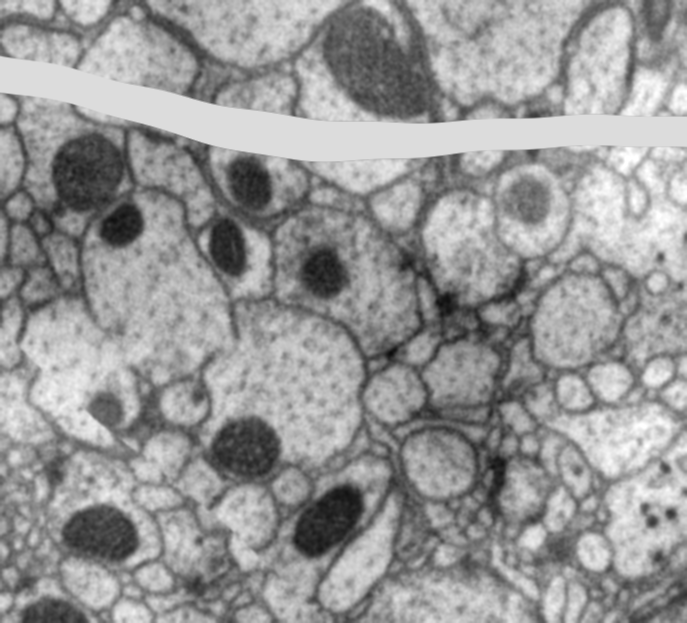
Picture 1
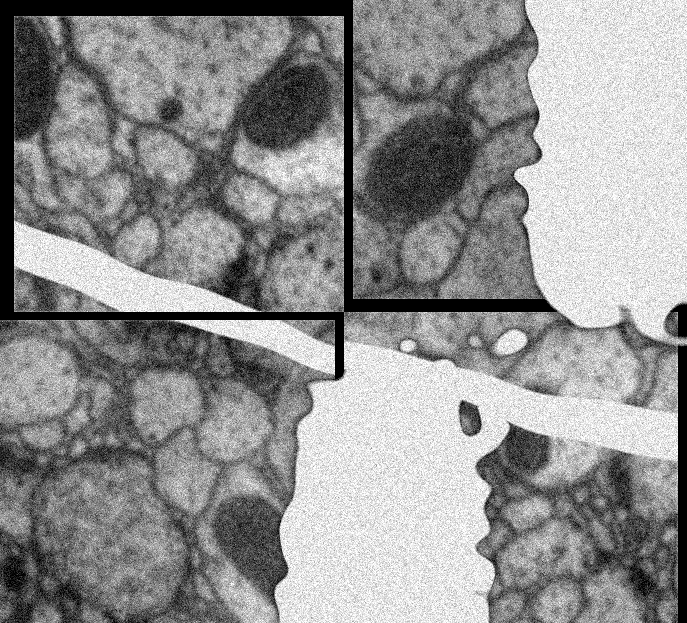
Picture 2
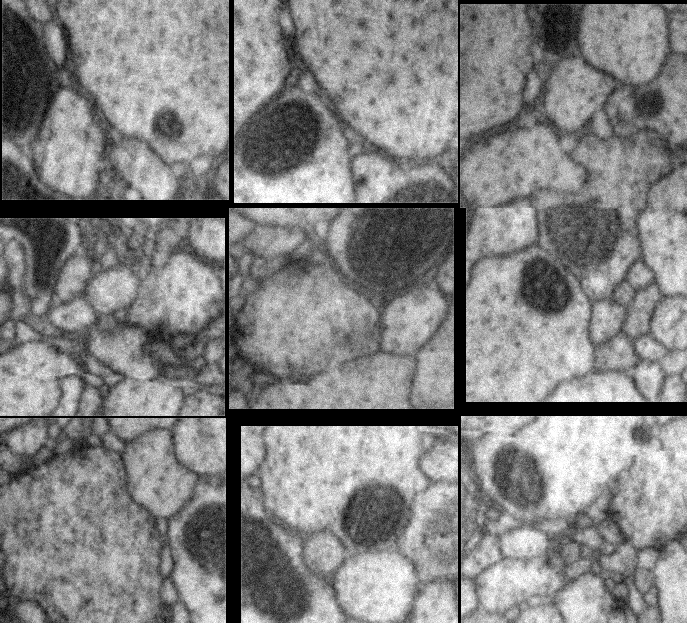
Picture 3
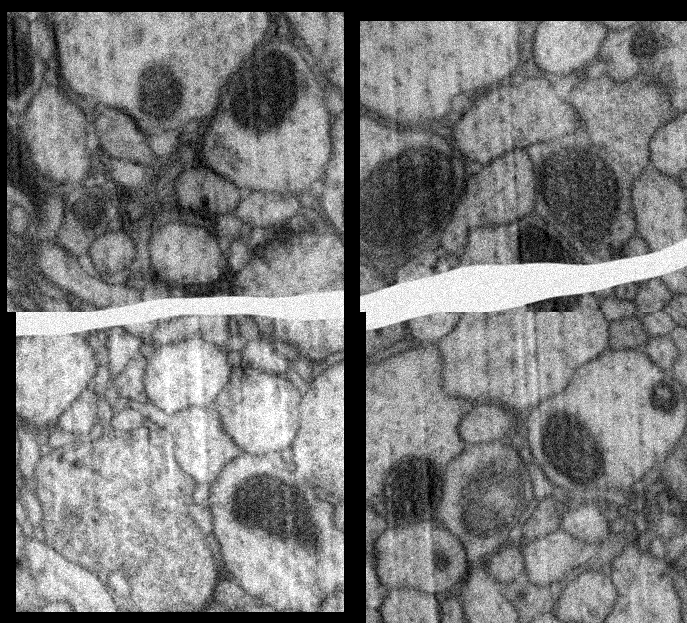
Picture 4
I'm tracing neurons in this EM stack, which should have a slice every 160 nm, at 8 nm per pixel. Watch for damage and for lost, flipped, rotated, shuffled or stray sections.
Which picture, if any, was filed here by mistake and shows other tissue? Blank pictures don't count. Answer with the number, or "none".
none

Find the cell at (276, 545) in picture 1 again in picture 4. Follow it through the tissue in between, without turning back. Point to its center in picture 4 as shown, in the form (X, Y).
(414, 616)

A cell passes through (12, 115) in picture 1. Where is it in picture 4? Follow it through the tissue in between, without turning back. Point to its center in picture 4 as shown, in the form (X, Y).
(674, 149)

